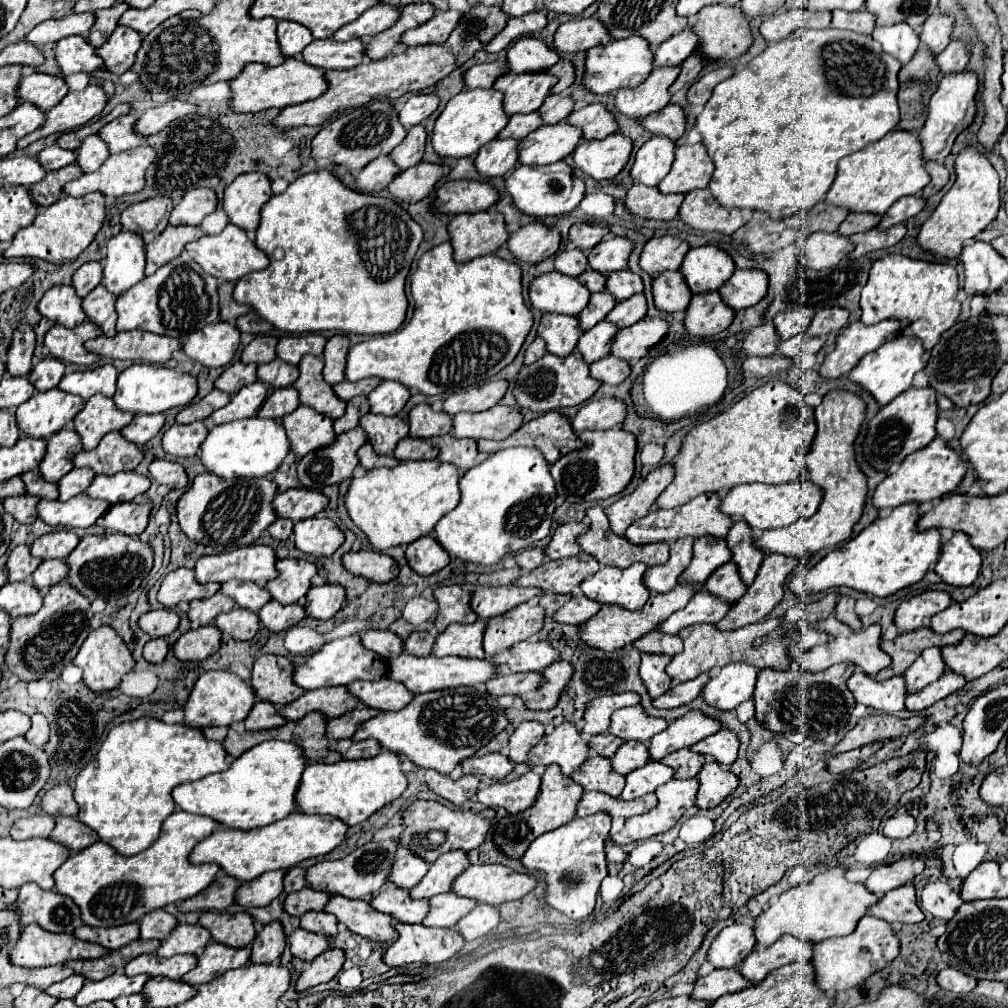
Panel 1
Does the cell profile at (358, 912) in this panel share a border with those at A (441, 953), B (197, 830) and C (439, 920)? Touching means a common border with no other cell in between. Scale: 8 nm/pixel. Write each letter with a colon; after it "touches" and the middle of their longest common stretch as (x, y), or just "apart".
A: touches (396, 935)
B: apart
C: apart

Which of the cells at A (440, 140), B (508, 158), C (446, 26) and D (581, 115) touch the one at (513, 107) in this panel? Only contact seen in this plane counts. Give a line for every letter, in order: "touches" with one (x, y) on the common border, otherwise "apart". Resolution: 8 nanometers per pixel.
A: touches (503, 100)
B: apart
C: apart
D: apart

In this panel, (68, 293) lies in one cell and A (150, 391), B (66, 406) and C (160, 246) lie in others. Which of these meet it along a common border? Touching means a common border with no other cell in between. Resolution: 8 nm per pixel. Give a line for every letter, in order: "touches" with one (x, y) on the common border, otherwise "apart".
A: apart
B: apart
C: apart

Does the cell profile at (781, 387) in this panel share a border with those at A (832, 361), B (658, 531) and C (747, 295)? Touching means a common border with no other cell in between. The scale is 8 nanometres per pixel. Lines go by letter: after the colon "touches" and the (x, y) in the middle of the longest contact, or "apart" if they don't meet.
A: apart
B: touches (689, 500)
C: apart

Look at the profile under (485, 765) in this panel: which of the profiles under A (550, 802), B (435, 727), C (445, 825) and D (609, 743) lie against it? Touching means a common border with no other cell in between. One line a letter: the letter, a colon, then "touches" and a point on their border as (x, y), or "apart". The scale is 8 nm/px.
A: apart
B: touches (466, 757)
C: apart
D: apart

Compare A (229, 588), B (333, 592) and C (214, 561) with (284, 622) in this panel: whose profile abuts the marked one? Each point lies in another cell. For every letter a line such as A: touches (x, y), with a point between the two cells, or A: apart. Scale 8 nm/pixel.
A: touches (265, 604)
B: touches (304, 608)
C: apart

